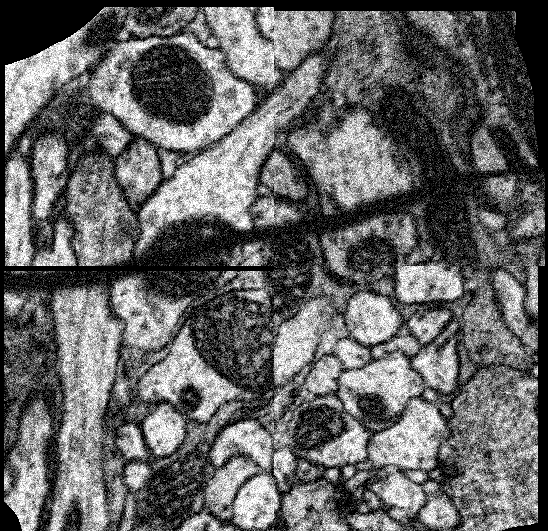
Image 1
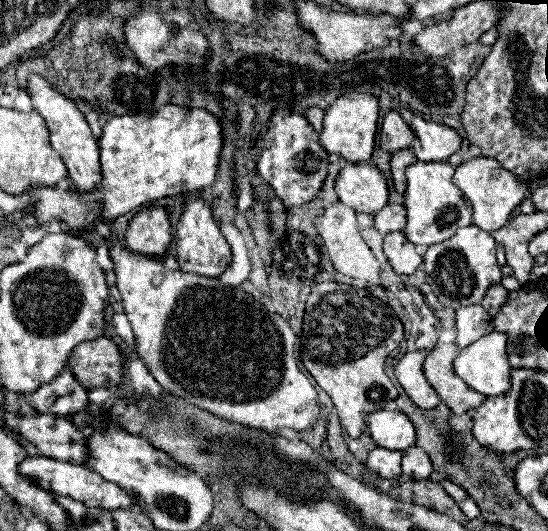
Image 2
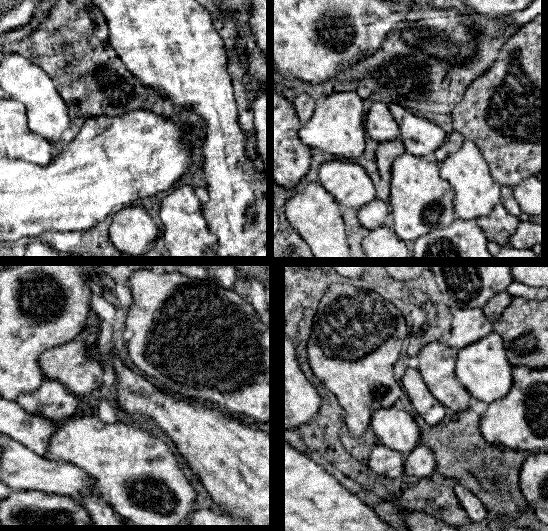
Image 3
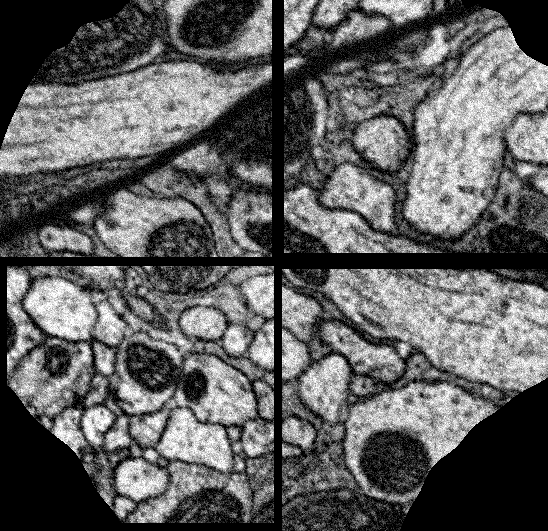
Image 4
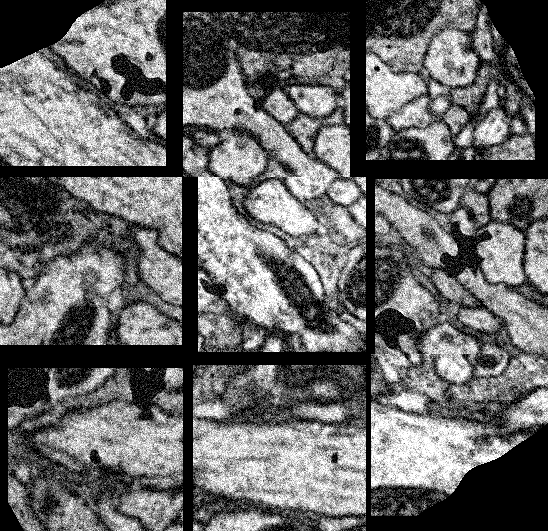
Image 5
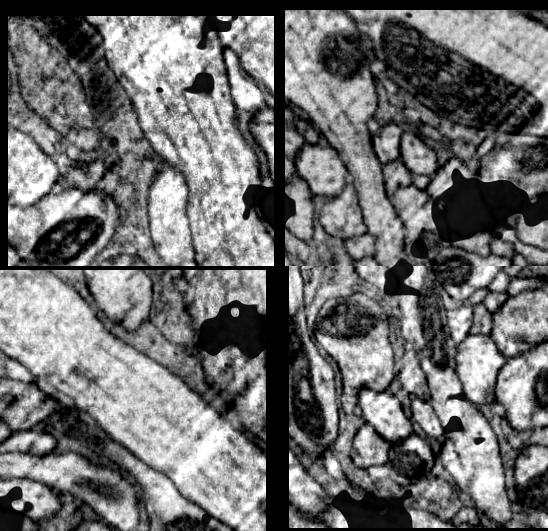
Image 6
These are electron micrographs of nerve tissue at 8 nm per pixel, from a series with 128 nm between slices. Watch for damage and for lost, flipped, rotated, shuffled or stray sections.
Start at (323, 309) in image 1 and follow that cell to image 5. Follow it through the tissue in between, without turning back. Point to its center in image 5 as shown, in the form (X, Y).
(271, 200)

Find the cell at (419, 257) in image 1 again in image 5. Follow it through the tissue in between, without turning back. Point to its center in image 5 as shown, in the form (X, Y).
(206, 139)

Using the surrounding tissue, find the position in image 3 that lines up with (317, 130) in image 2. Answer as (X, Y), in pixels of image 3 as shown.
(310, 121)

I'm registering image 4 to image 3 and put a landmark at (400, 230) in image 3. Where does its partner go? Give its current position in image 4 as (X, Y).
(202, 359)

